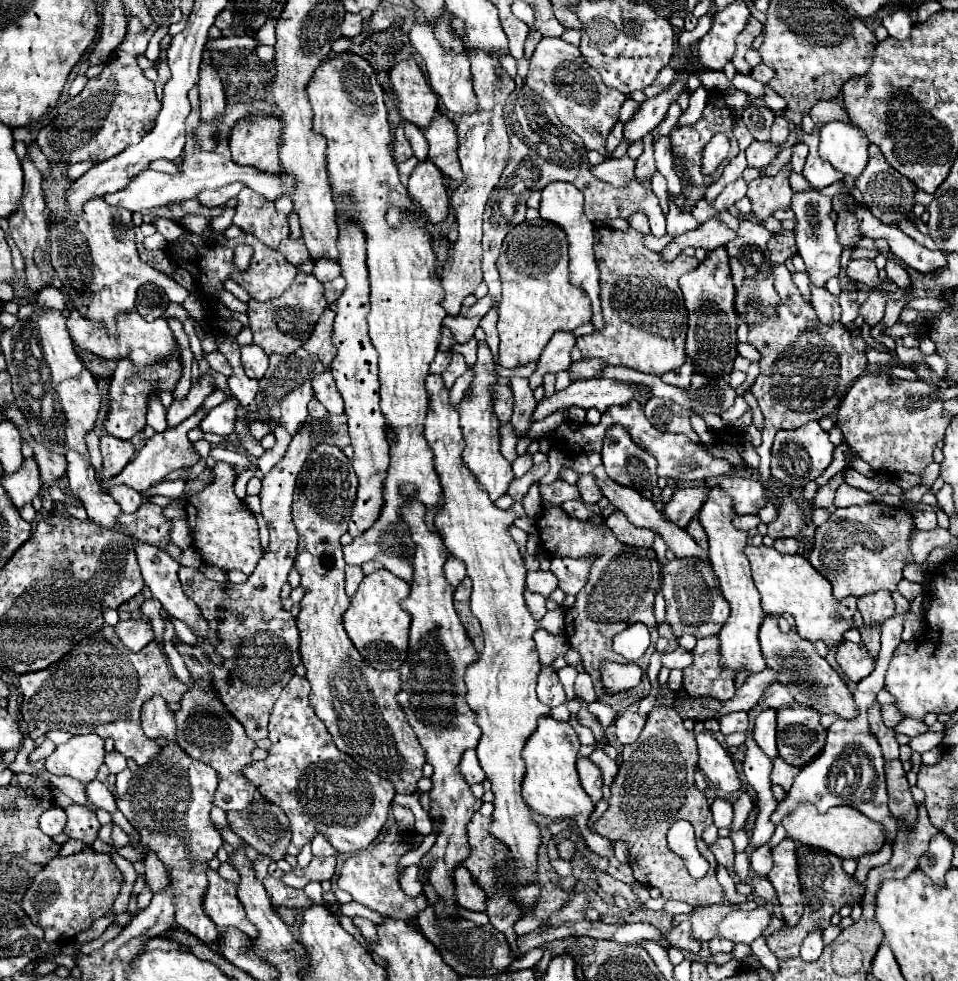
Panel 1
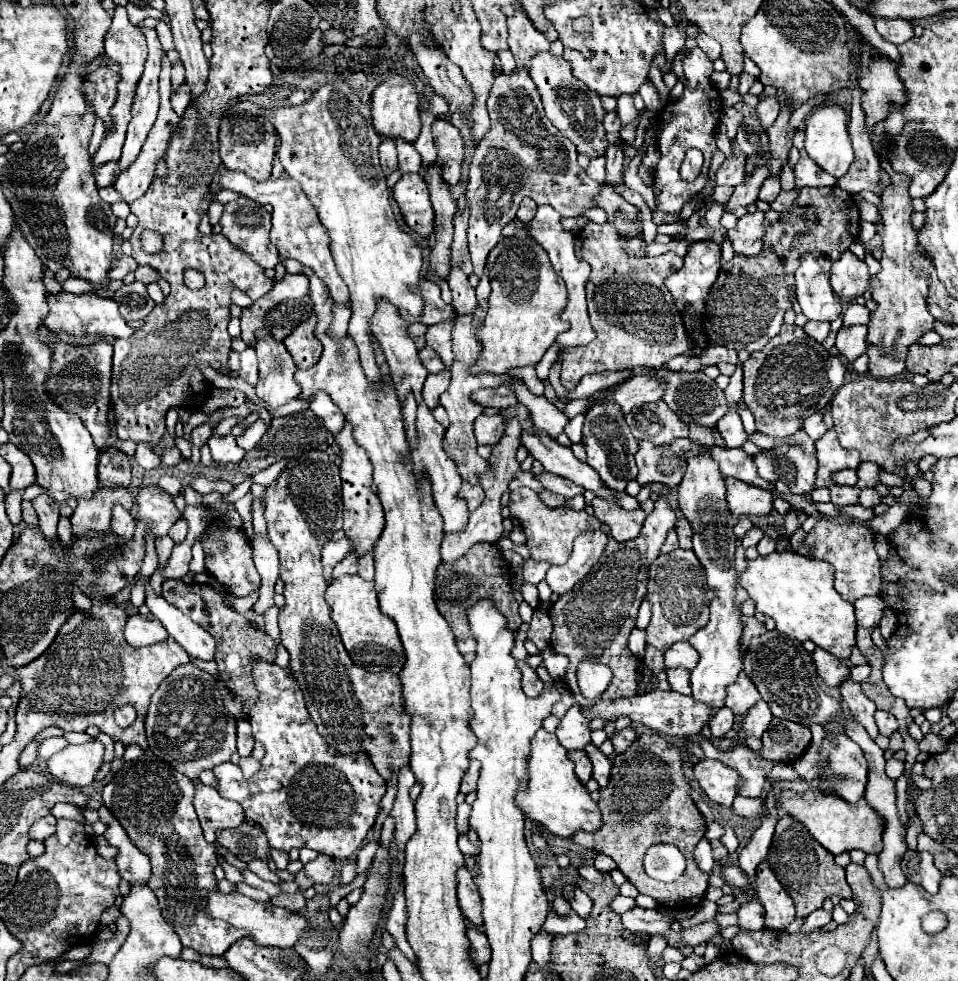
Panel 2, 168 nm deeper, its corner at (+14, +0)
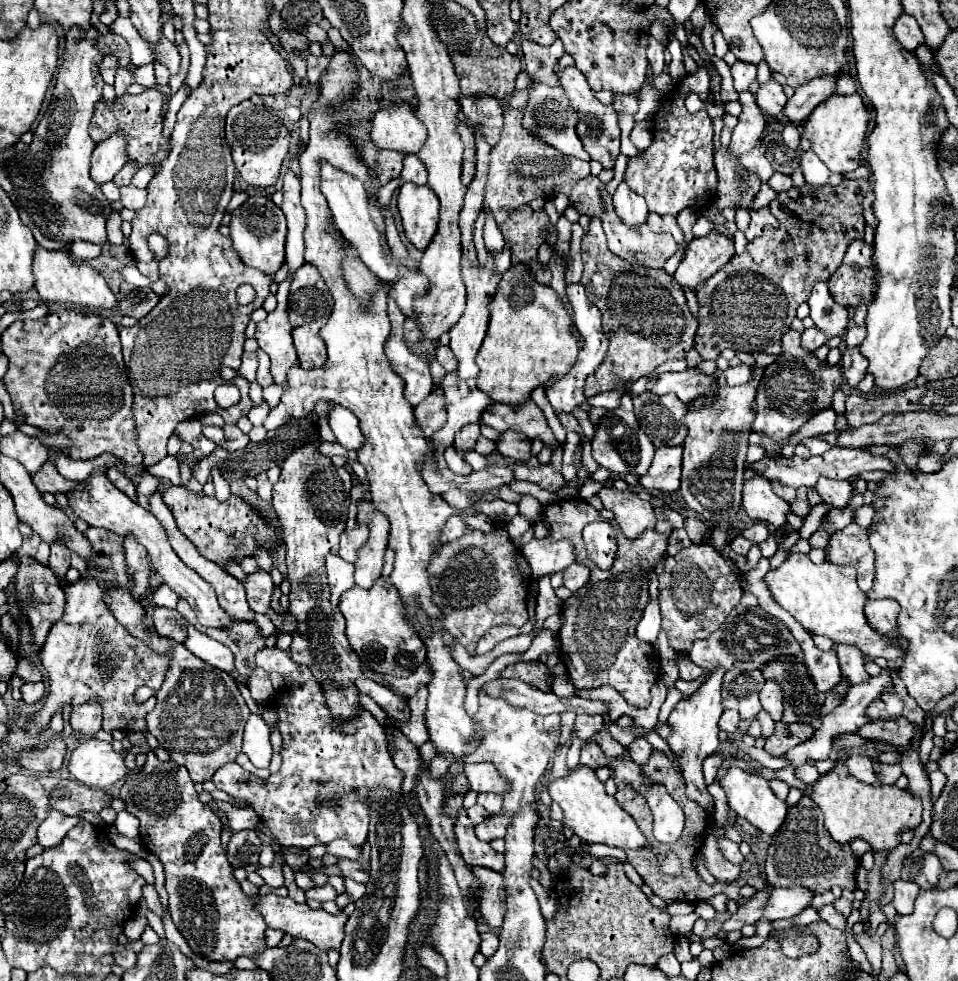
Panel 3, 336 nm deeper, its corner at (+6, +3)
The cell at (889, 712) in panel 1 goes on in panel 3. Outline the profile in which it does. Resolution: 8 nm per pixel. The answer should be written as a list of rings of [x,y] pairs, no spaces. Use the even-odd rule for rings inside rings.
[[[898,718],[898,720],[886,720],[886,722],[868,722],[856,734],[866,740],[882,740],[882,742],[906,748],[916,736],[916,732],[918,728],[914,724],[910,724],[906,718]]]

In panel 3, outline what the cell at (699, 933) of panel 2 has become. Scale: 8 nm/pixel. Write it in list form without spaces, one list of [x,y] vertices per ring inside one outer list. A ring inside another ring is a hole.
[[[766,884],[766,888],[756,892],[746,904],[740,904],[738,912],[734,916],[730,916],[722,924],[722,928],[726,932],[730,932],[730,930],[740,930],[744,924],[756,924],[762,918],[762,910],[770,898],[770,892],[772,892],[772,884]]]

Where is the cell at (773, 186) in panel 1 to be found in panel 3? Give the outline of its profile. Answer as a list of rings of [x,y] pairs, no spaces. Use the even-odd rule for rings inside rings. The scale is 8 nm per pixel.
[[[822,76],[814,78],[812,82],[806,82],[804,86],[796,88],[794,96],[786,102],[784,116],[792,122],[802,126],[804,118],[820,104],[824,98],[832,96],[836,90],[836,78],[834,76]]]

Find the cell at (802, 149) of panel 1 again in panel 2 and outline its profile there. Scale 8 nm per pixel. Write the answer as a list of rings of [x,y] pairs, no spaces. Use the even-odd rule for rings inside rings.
[[[786,163],[784,167],[782,167],[782,173],[780,173],[780,185],[782,185],[782,189],[794,189],[794,171],[792,171],[792,167]]]

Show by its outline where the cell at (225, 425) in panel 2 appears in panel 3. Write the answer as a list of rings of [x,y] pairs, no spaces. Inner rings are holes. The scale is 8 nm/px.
[[[262,402],[260,406],[254,406],[252,408],[252,424],[254,426],[262,426],[262,422],[264,422],[264,418],[268,416],[268,412],[270,412],[270,406],[268,406],[268,402]]]

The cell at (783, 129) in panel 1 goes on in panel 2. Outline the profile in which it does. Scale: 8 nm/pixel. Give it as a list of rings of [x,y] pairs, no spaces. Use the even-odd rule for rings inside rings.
[[[766,97],[766,99],[762,99],[760,105],[756,107],[756,113],[758,113],[758,119],[760,119],[762,127],[768,129],[768,127],[776,121],[776,117],[778,117],[778,113],[780,113],[780,103],[778,103],[778,99],[776,99],[776,97]]]

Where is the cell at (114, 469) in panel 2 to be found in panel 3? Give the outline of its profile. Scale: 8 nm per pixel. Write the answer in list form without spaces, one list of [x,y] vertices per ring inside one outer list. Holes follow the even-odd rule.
[[[110,468],[110,470],[106,472],[106,476],[108,476],[108,480],[110,480],[118,490],[122,490],[126,496],[130,496],[132,500],[136,500],[136,486],[134,486],[134,482],[132,482],[130,478],[126,478],[124,474],[120,474],[116,468]]]

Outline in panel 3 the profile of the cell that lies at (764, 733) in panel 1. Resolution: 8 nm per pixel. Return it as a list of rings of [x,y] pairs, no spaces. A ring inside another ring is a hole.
[[[766,680],[762,692],[760,692],[760,702],[762,706],[770,712],[770,716],[778,722],[782,718],[782,702],[784,702],[784,696],[782,696],[782,688],[778,682],[772,682],[772,680]]]

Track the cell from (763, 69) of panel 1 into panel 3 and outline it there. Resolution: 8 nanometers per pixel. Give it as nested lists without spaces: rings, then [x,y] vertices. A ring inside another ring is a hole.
[[[736,60],[730,70],[732,70],[732,76],[734,76],[734,88],[738,92],[744,92],[750,86],[750,82],[756,80],[756,66],[754,64]]]

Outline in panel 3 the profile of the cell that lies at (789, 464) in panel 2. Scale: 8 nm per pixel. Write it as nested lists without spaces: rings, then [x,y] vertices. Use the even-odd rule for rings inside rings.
[[[822,478],[814,488],[822,500],[834,508],[844,510],[852,500],[852,484],[850,482],[830,482],[828,478]]]

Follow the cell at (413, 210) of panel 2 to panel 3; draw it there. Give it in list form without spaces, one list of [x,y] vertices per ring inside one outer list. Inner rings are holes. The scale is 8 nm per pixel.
[[[404,182],[398,194],[398,210],[406,238],[424,250],[438,228],[438,198],[428,186],[412,186]]]

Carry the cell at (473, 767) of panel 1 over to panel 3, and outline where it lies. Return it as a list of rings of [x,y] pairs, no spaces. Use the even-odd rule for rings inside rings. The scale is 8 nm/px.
[[[482,762],[482,764],[466,764],[464,766],[464,772],[470,780],[470,786],[474,792],[492,792],[492,794],[506,794],[510,790],[510,782],[504,780],[498,770],[488,764],[488,762]]]

